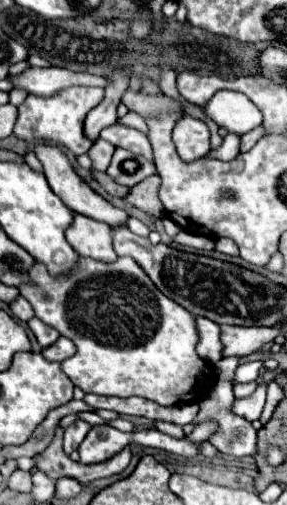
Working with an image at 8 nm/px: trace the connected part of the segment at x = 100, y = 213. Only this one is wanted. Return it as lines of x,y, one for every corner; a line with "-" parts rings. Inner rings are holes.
41,145
35,149
35,155
37,159
43,163
43,173
45,173
45,179
49,183
49,187
55,191
55,195
59,195
59,199
73,211
73,213
81,213
85,217
91,217
95,221
103,221
111,227
119,227
119,225
127,225
129,221
129,215
123,211
123,209
117,209
113,207
109,201
105,201
101,195
97,195
95,191
91,191
87,187
87,183
73,171
67,155
63,151
59,151
57,147
47,147
47,145

